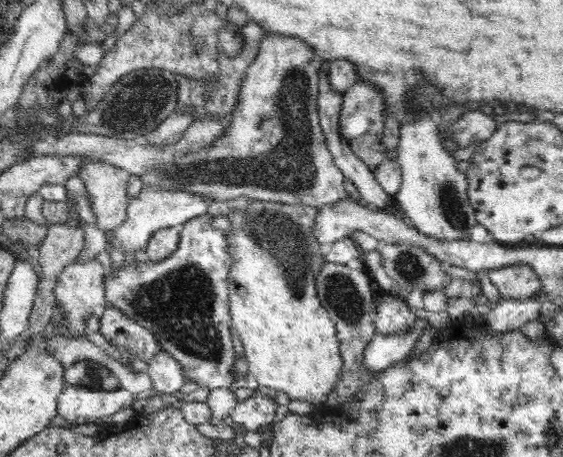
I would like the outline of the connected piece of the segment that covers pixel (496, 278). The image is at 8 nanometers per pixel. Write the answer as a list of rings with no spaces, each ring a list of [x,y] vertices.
[[[515,264],[515,266],[495,268],[495,270],[488,271],[488,276],[493,284],[492,286],[498,288],[503,299],[523,301],[525,298],[540,295],[541,281],[528,264]]]

